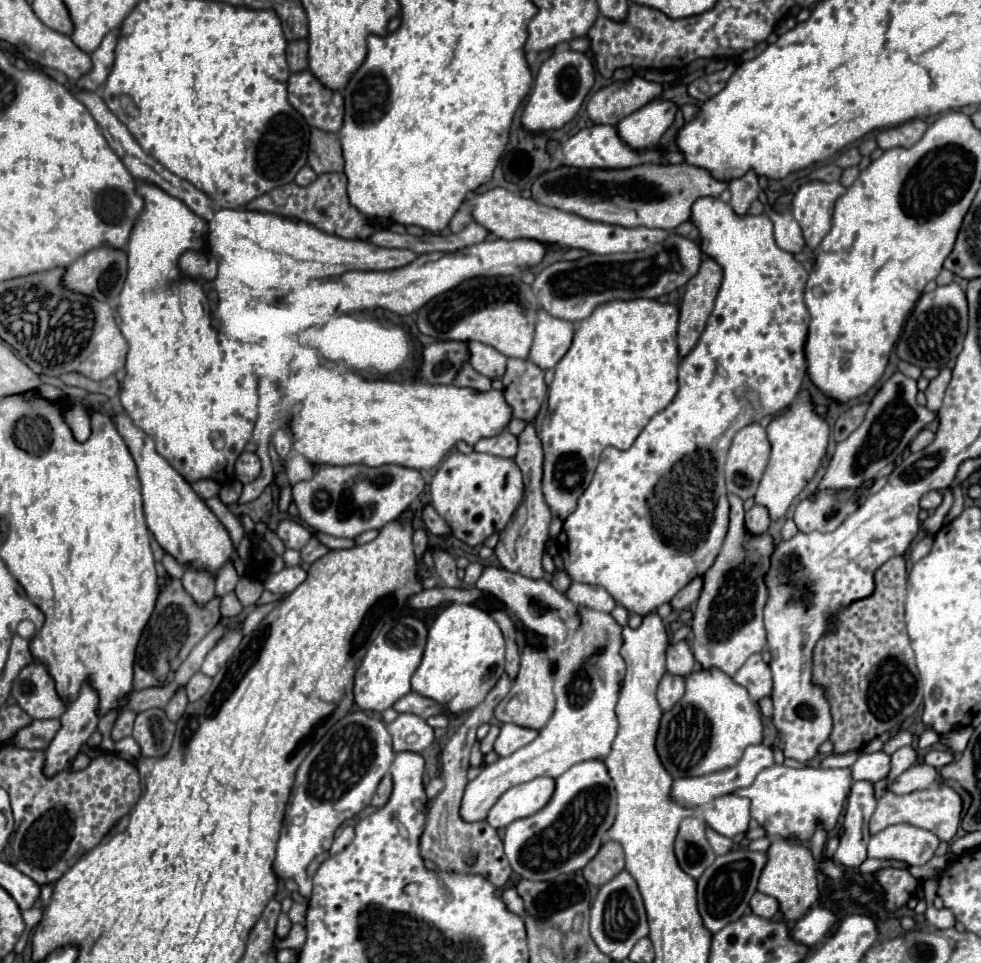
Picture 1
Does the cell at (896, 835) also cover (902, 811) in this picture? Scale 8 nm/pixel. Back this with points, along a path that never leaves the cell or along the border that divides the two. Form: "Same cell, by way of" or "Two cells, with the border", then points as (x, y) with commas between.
Two cells, with the border (870, 836), (874, 836), (895, 824), (905, 823), (933, 832), (933, 834), (939, 837), (940, 841)

